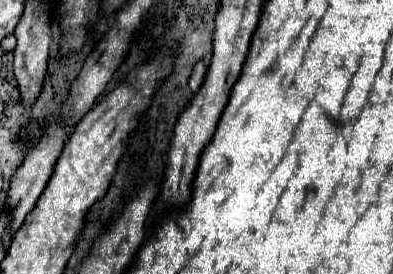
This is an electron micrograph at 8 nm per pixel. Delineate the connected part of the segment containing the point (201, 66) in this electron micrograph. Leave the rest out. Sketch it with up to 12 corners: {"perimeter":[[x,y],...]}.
{"perimeter":[[204,60],[197,62],[188,81],[193,94],[197,93],[207,72]]}

